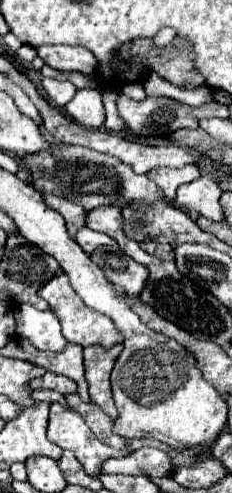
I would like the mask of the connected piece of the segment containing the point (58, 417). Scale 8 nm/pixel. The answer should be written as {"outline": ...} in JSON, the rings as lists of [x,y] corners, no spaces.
{"outline":[[[50,404],[48,440],[58,444],[62,450],[72,450],[90,476],[98,476],[106,460],[128,456],[126,450],[100,442],[78,412],[66,410],[60,404]]]}

